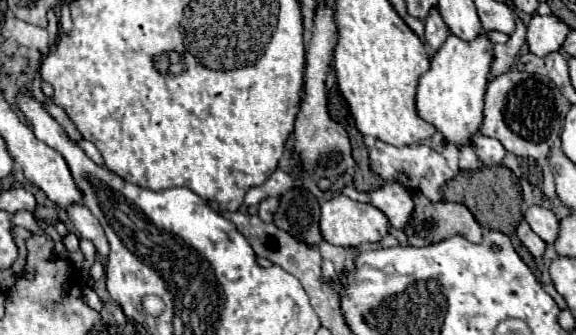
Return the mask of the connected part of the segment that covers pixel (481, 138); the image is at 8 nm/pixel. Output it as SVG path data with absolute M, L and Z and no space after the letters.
M477 133L477 135L473 137L473 147L475 147L475 153L477 153L479 161L481 161L485 167L497 167L497 165L501 163L501 159L505 157L505 153L507 153L497 139L485 137L485 135L481 135L481 133Z

